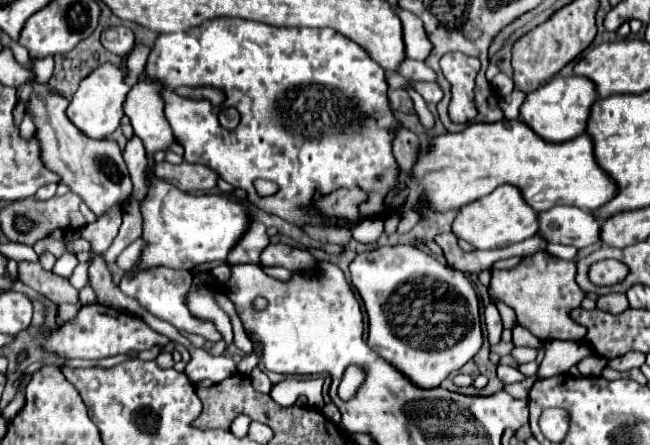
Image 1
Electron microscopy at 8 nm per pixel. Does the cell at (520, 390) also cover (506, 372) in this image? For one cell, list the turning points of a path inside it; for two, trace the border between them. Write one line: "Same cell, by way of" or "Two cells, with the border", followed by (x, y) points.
Two cells, with the border (505, 385), (510, 385), (524, 381), (526, 377)

